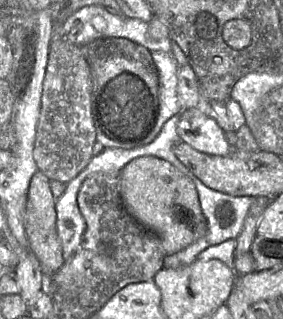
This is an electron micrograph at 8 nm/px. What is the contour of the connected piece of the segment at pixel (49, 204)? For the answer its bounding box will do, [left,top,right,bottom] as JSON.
[25,170,65,289]

